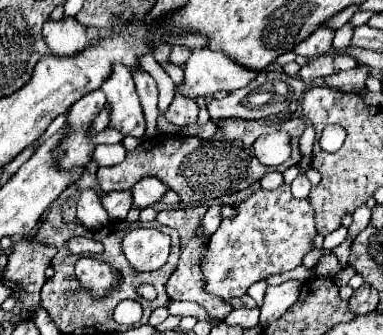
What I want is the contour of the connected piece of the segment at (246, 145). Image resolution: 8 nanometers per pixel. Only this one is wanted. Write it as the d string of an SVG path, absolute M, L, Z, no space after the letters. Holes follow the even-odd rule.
M229 118L229 120L223 120L219 132L209 140L201 140L197 136L159 134L157 138L145 140L141 146L127 152L127 156L125 156L125 160L121 164L109 166L109 168L99 168L97 170L97 180L101 182L103 192L113 192L113 190L129 190L141 178L157 176L173 192L179 194L179 198L181 198L181 202L185 206L195 206L195 204L203 204L207 200L215 200L215 198L223 196L223 194L243 190L243 188L251 186L253 182L257 182L269 170L285 172L285 168L297 164L301 160L297 140L303 134L303 130L305 130L305 120L303 118L277 120L273 124L263 124L263 122L257 122L257 120L247 122L247 120ZM283 126L291 134L293 152L291 152L291 156L289 156L289 160L285 164L281 164L277 168L267 168L267 166L257 162L251 146L261 134L281 130Z

